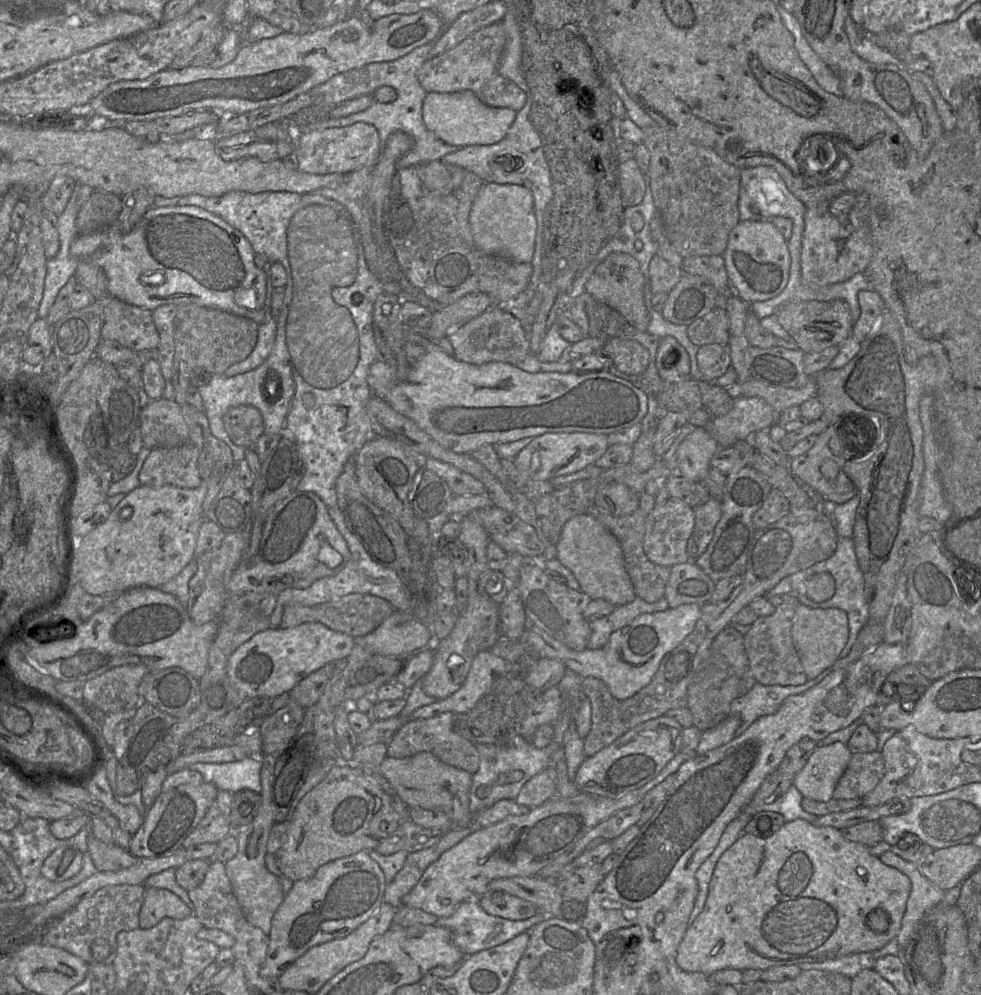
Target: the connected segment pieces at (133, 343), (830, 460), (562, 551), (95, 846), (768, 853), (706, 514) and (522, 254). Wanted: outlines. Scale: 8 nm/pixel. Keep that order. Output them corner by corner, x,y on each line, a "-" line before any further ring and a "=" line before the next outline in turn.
110,295
104,306
104,323
101,339
114,340
136,352
156,349
159,334
152,311
128,304
=
829,425
822,433
817,435
814,445
804,454
790,460
788,469
791,474
803,485
812,488
816,494
828,505
838,505
849,501
856,496
857,490
843,467
850,452
849,439
843,445
842,455
835,455
829,448
829,441
835,433
839,433
838,425
=
580,514
568,520
556,544
556,559
574,575
582,592
591,600
603,599
615,607
631,603
636,594
625,568
624,555
616,537
597,519
=
93,834
88,837
88,852
97,871
119,871
135,864
137,857
116,844
107,844
=
804,819
785,822
767,838
742,833
740,837
720,856
709,884
708,896
702,912
688,926
678,947
676,963
685,972
698,972
710,976
715,972
732,968
767,970
775,966
797,965
803,962
823,962
831,958
880,949
894,939
900,929
906,902
911,890
911,881
898,869
884,864
879,857
869,853
869,847
843,837
841,830
832,826
816,826
=
711,497
694,509
695,523
687,542
689,560
696,561
707,549
722,516
722,500
=
486,183
482,185
470,210
470,227
476,247
515,263
531,263
537,232
534,198
522,185

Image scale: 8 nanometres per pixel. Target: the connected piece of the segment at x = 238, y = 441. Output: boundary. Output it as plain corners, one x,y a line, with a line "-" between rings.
250,405
229,408
222,421
230,440
239,447
253,448
256,440
264,434
263,416

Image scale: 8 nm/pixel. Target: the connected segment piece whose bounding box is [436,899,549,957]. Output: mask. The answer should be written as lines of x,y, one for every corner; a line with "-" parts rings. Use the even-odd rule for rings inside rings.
474,899
461,903
452,915
447,918
439,918
436,924
450,930
451,941
467,957
479,951
501,945
523,932
529,932
546,917
549,916
538,911
536,915
525,920
513,921
504,919
486,913
479,905
479,901

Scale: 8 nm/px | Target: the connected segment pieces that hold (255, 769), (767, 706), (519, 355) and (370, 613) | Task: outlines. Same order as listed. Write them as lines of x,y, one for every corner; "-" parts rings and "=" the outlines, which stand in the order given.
258,756
226,763
194,763
189,769
199,772
203,782
216,785
218,790
234,793
240,789
261,792
261,762
=
833,665
816,678
798,686
763,685
756,682
748,693
730,704
730,714
741,719
735,737
741,735
758,718
776,713
788,696
803,693
818,684
832,672
832,668
=
500,306
490,307
481,315
451,332
446,338
453,346
455,359
472,365
489,362
516,365
531,354
528,335
521,322
=
355,593
315,606
288,604
284,608
279,628
288,629
305,623
321,623
331,630
359,638
375,630
394,610
384,599

